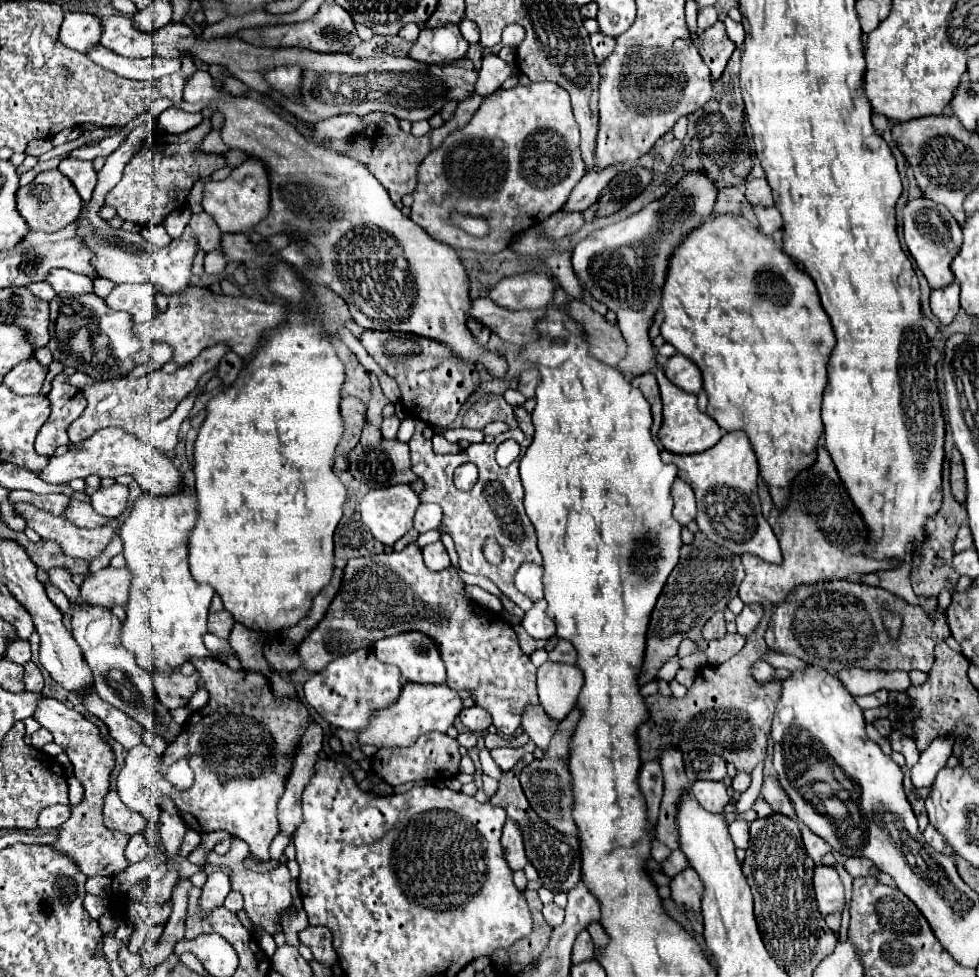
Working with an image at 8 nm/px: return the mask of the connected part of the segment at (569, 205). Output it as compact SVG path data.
M619 165L613 167L605 167L601 171L587 171L585 177L579 181L579 185L575 185L569 201L563 205L567 211L583 211L587 207L591 207L599 193L603 191L603 187L621 171Z

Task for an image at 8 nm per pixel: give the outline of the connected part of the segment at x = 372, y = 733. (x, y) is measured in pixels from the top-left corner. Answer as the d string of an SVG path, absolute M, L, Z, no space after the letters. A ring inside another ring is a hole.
M405 683L403 691L395 705L383 709L373 717L373 725L369 725L361 735L361 743L373 743L377 747L409 747L417 741L419 735L429 731L445 733L455 717L463 709L463 699L455 689L449 689L447 683L427 685L427 683Z

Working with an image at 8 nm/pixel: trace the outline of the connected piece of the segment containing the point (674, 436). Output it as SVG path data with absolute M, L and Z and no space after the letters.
M661 365L655 367L655 375L657 375L659 389L661 389L661 399L663 399L663 425L659 431L659 441L661 441L663 449L667 449L671 453L685 455L685 453L699 453L699 451L705 451L705 449L717 445L719 439L723 437L723 431L715 423L715 419L711 419L709 415L699 411L697 395L681 391L677 385L673 385L665 377Z

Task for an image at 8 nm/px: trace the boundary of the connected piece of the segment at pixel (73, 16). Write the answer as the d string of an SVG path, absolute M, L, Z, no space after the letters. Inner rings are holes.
M81 11L65 13L59 31L59 41L65 43L69 49L85 53L87 49L99 43L99 35L101 35L101 19L97 15Z

